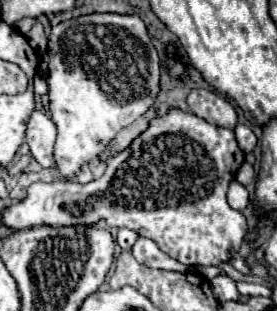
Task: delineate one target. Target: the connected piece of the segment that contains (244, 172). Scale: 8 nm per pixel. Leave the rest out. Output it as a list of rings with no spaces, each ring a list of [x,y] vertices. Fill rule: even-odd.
[[[244,162],[244,164],[240,166],[238,174],[236,174],[236,180],[238,180],[240,184],[244,184],[244,186],[252,184],[252,182],[256,180],[256,170],[254,170],[254,166],[252,166],[250,162]]]

